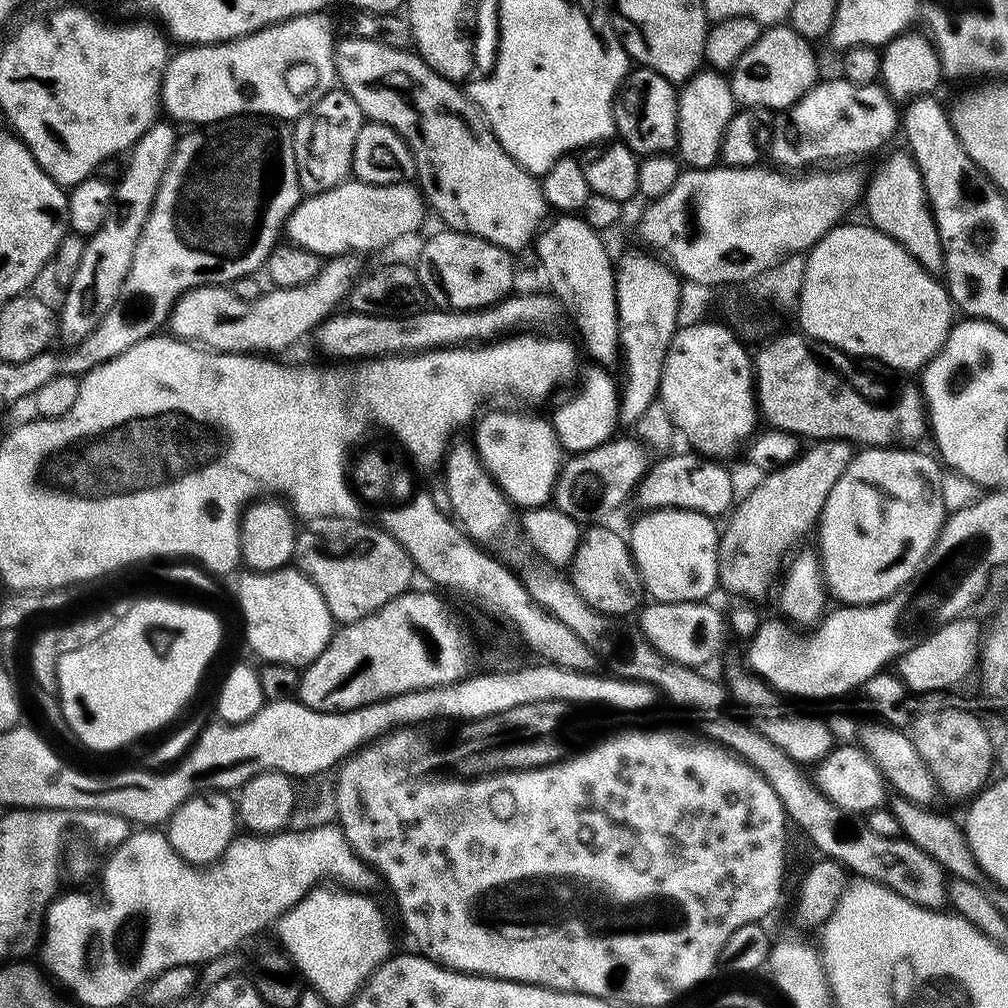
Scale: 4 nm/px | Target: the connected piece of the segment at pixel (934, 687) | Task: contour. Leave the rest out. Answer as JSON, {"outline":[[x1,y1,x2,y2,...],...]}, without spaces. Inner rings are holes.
{"outline":[[957,618,934,630,918,646,906,650,898,661,900,673,898,679,909,693,940,692,943,688,952,688,960,684,968,675,973,675,978,664,982,643,982,624,969,618]]}

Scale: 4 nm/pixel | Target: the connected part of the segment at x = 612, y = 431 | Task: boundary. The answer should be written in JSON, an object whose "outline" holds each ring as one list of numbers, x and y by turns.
{"outline":[[588,366,580,380,580,389,550,413,552,429,558,434,565,453,594,450,617,435,621,389,616,380,612,381,612,375,607,368]]}

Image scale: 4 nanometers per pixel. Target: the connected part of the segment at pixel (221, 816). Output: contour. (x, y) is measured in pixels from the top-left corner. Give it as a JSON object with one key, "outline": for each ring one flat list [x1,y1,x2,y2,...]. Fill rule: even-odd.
{"outline":[[202,792,190,797,166,822,170,846,187,864,207,866,220,859,238,832,238,817,233,797,226,792]]}

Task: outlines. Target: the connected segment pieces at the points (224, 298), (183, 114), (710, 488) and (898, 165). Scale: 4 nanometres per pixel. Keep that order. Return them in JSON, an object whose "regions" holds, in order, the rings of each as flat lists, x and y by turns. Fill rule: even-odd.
{"regions":[[[355,255,334,256,325,259,320,265,320,272,310,282,297,288,277,288,261,292,256,300,244,301,235,297,228,286,206,284,202,288,192,288,177,298,172,313,166,324,171,335,178,340,187,340,214,352,238,352,241,354,280,354,283,348,296,344,304,335,311,333,316,325,326,316,332,315,347,301,348,292,357,279]],[[323,11,307,12,304,16,292,16,288,20,279,20,277,24,270,24,266,28,259,28,257,32,252,32,248,36,242,36,239,40,226,40,223,44,194,44,181,47,180,53,169,55,168,65,162,78,160,87,160,103,163,111,173,121,184,126,203,126,205,124,217,124,219,120,229,120,231,116,243,116,251,114,265,118,275,118,280,122,295,122,300,119,300,115,308,112,314,107,326,93,333,91,337,87,336,79,336,49,334,47,334,35,332,36,332,24,324,17]],[[695,451,680,452,677,456,664,454,659,457,660,461,653,463,648,469,648,473,640,479,636,485,634,500,641,504,641,509,655,510,657,508,681,508,687,512,697,512,703,516,720,518,733,507,737,499,736,488,732,485,732,476,723,468,721,461,716,458,701,456]],[[907,151,896,152,881,162,880,169,873,174,872,180,870,176,867,181,862,208,868,211,867,223,894,238,894,242,903,246,927,272,943,273,944,247,938,226,932,216,932,209,928,206,928,196,924,193,924,179]]]}

